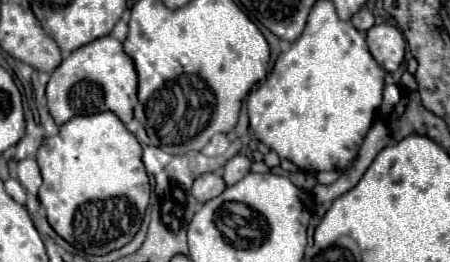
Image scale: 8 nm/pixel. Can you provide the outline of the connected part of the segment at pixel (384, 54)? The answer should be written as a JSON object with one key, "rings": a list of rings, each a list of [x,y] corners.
{"rings":[[[388,23],[374,25],[366,33],[368,49],[372,57],[386,69],[386,71],[396,71],[400,63],[404,61],[404,51],[406,51],[406,41],[404,35]]]}

